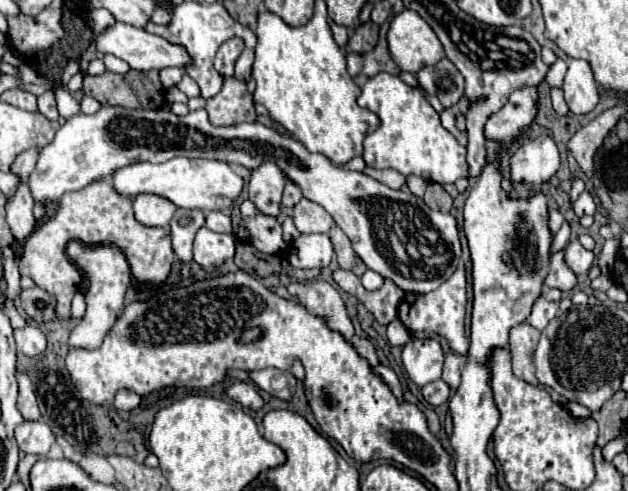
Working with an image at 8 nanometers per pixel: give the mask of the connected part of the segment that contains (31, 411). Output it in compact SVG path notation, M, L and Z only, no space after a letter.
M18 372L18 388L20 388L20 394L18 394L18 410L22 412L24 420L40 420L40 408L38 408L38 402L36 402L36 394L32 390L32 382L26 374Z

